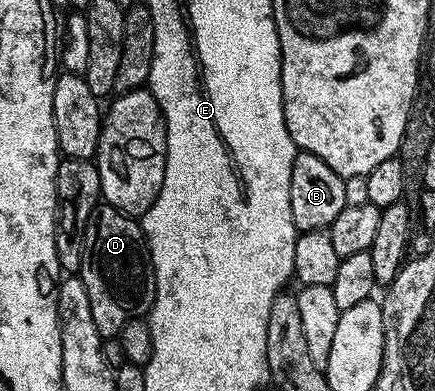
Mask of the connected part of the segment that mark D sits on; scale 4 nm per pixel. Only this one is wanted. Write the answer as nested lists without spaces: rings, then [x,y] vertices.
[[[103,202],[89,214],[89,222],[83,235],[83,266],[81,269],[85,294],[89,294],[89,307],[93,310],[93,322],[104,338],[118,337],[125,322],[146,317],[155,301],[155,271],[151,268],[151,253],[143,237],[143,225],[136,217],[127,216],[112,204]]]

